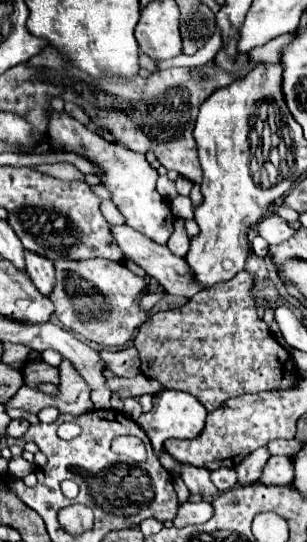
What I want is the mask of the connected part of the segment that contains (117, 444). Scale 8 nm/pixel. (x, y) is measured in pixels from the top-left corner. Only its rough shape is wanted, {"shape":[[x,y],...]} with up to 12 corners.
{"shape":[[128,435],[112,441],[112,451],[136,464],[146,461],[146,447]]}

